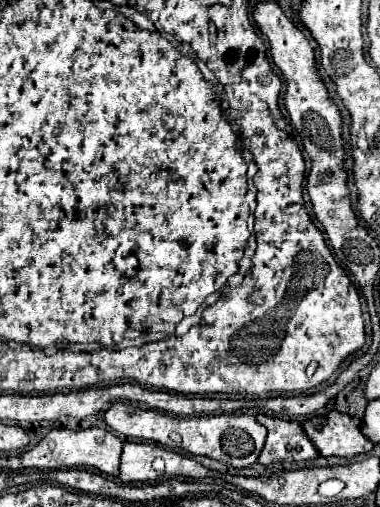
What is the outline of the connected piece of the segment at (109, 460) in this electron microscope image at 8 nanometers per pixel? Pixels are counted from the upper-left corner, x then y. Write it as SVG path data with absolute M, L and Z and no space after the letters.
M53 429L37 445L25 451L19 459L21 467L39 467L39 469L61 469L61 467L93 467L103 475L119 475L119 457L121 457L121 439L105 429L87 429L87 431L69 431Z

